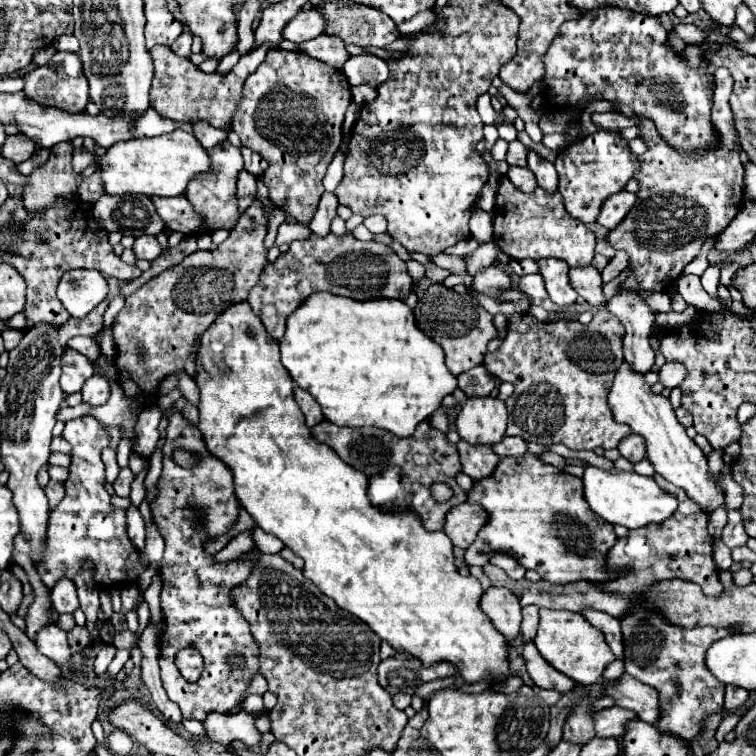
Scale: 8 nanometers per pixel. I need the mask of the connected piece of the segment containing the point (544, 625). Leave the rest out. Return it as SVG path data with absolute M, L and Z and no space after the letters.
M539 609L541 621L535 635L535 645L541 657L553 665L557 671L571 677L575 683L593 685L601 681L603 669L615 659L601 631L591 627L585 617L573 611L557 611L557 609Z

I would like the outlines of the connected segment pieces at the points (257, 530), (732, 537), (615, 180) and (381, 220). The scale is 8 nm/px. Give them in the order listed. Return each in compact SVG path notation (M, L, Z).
M253 527L253 539L257 543L257 547L263 551L263 553L279 553L285 545L281 541L277 541L273 535L269 533L263 533L261 527Z
M729 499L727 501L727 507L729 507L729 521L723 529L723 535L721 535L721 541L733 549L733 547L739 547L739 545L745 545L749 535L745 533L743 529L743 521L741 521L741 513L739 513L739 499Z
M599 129L593 135L579 137L577 141L569 143L555 159L555 169L559 173L559 193L563 195L567 213L587 227L595 225L603 201L623 191L627 181L639 171L639 165L639 157L631 153L629 141L621 137L619 131Z
M373 215L373 217L363 219L363 225L365 225L373 235L379 235L379 233L385 233L385 231L387 231L387 221L385 221L385 217L381 217L381 215Z

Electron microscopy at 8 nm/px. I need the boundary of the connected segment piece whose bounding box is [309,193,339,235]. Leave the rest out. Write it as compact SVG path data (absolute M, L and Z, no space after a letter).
M323 193L321 201L319 201L319 207L317 207L317 213L313 217L313 221L309 223L309 229L317 235L327 235L329 233L329 225L333 221L333 217L337 215L335 209L337 209L337 197L333 193Z

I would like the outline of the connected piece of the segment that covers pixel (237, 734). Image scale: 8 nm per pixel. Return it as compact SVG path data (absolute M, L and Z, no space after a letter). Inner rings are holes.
M239 711L235 715L209 713L209 719L205 719L203 725L207 729L209 739L213 739L225 747L235 739L243 741L249 747L253 747L261 741L261 733L255 727L255 717L245 711Z

